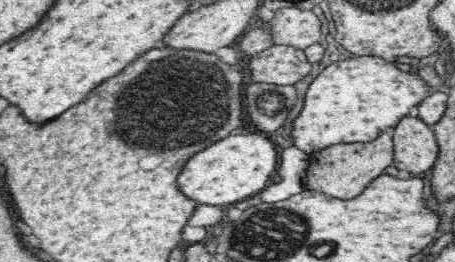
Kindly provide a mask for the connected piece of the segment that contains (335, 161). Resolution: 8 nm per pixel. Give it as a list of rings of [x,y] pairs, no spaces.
[[[384,130],[370,142],[328,146],[309,155],[305,188],[317,190],[334,198],[350,200],[357,197],[385,168],[393,164],[393,132]]]

